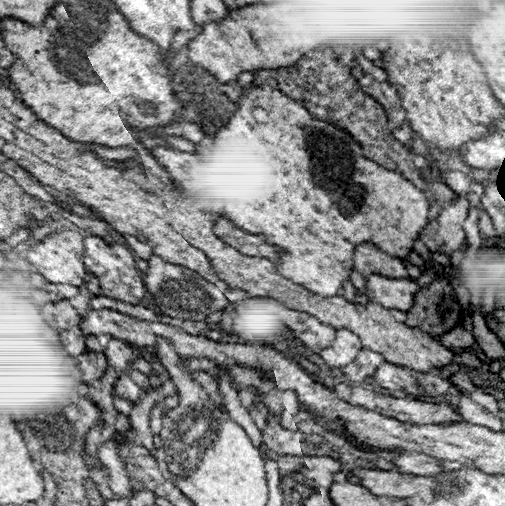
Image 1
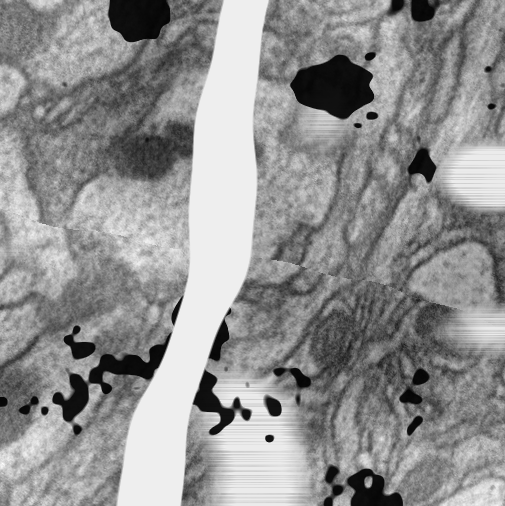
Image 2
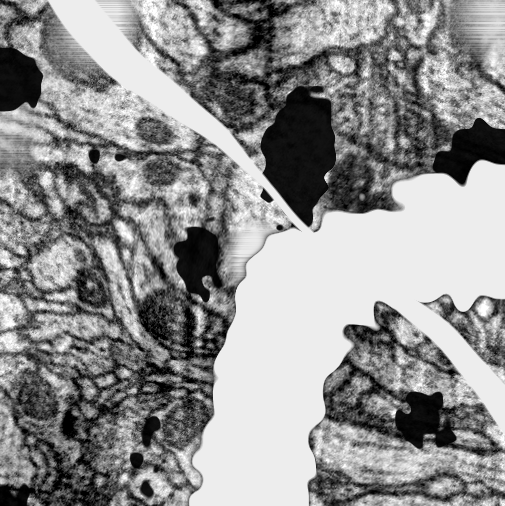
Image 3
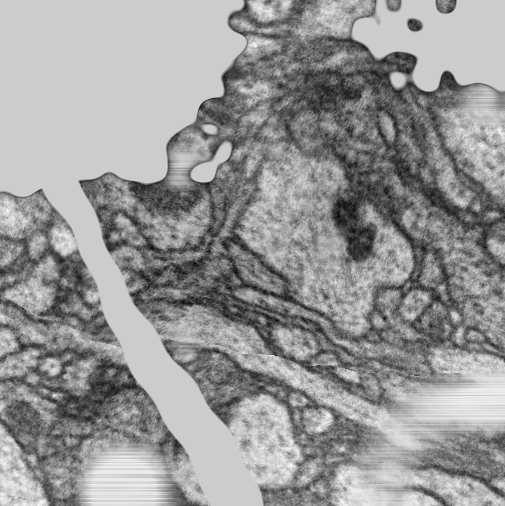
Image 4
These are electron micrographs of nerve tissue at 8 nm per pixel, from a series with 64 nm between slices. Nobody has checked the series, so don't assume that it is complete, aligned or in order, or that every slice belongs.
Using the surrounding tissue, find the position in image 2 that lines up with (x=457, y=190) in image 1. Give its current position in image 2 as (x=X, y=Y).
(x=181, y=29)

